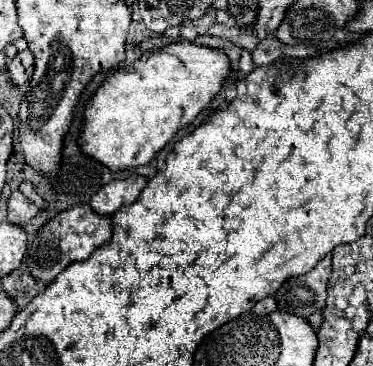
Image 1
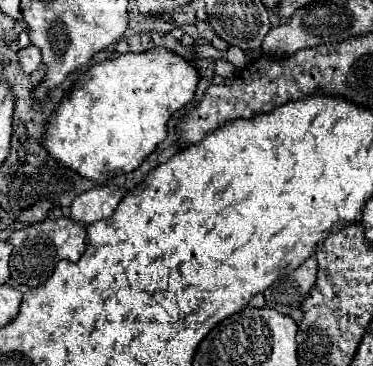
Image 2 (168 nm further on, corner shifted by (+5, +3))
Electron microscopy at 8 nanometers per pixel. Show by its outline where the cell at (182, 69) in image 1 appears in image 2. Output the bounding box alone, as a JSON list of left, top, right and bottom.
[43,46,199,182]

